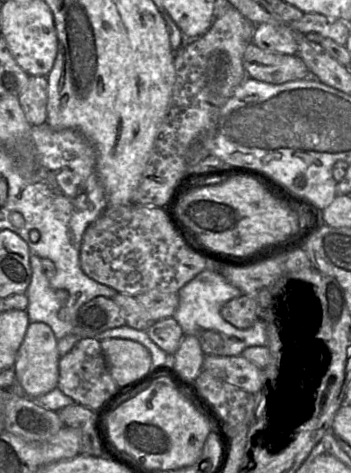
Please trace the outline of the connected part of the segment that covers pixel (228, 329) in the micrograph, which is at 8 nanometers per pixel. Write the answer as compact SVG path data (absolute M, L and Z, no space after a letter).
M204 270L178 291L179 305L173 317L185 335L193 335L199 340L205 355L239 356L248 347L267 346L262 320L257 319L249 328L238 329L222 317L223 305L241 295L242 291L230 284L218 270Z

